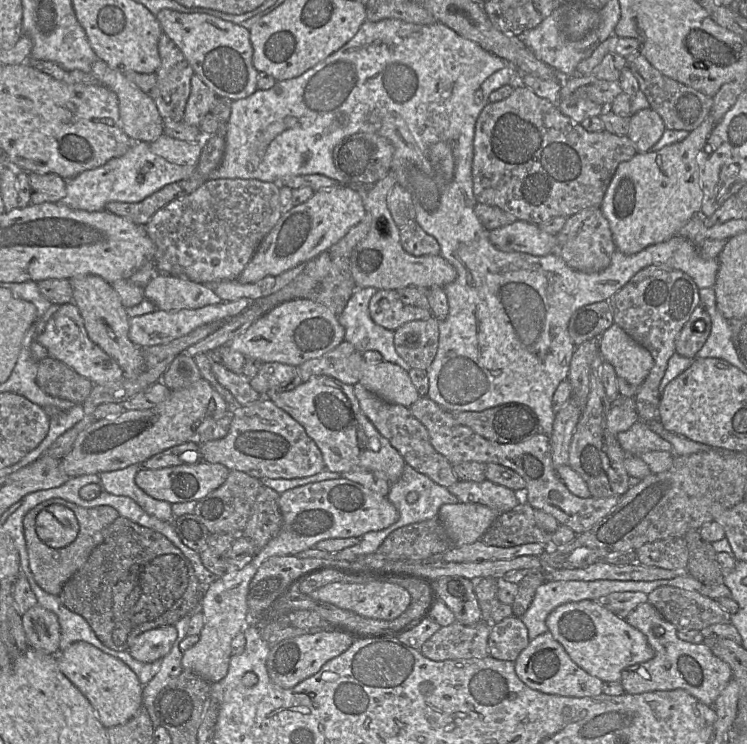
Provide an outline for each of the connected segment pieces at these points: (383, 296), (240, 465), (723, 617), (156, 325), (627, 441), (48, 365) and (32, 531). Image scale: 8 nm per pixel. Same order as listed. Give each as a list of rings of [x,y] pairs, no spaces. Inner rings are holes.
[[[378,289],[372,295],[369,313],[376,324],[392,331],[406,322],[433,316],[430,309],[404,304],[397,291],[389,289]]]
[[[267,397],[239,405],[232,413],[227,435],[199,444],[203,461],[220,463],[229,470],[244,472],[257,479],[296,479],[325,469],[321,451],[305,429]]]
[[[659,586],[647,595],[647,602],[678,631],[700,631],[714,624],[730,623],[731,614],[699,591]]]
[[[240,298],[229,302],[220,302],[198,309],[181,309],[178,311],[165,311],[156,309],[153,312],[134,316],[129,319],[129,338],[137,346],[148,348],[154,345],[171,342],[184,336],[196,328],[215,322],[224,321],[243,312],[254,300]]]
[[[641,420],[635,422],[628,430],[618,433],[616,438],[627,454],[640,455],[649,451],[672,451],[672,445]]]
[[[47,356],[38,363],[37,385],[48,395],[82,404],[94,386],[63,362]]]
[[[52,498],[34,507],[23,519],[23,528],[29,558],[29,567],[37,584],[47,593],[59,595],[65,583],[87,562],[93,550],[102,543],[108,526],[113,523],[119,513],[111,506],[83,508],[61,498]],[[52,504],[64,505],[72,510],[78,520],[77,538],[64,548],[51,548],[43,543],[36,533],[36,518],[46,507]]]

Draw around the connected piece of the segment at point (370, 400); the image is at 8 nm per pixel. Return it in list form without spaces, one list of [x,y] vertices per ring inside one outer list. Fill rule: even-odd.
[[[360,382],[353,385],[353,391],[362,413],[370,420],[377,431],[389,441],[391,446],[398,451],[406,464],[417,472],[428,476],[435,483],[447,488],[458,481],[453,472],[452,464],[434,449],[430,443],[426,427],[412,415],[408,407],[386,402],[366,389]]]

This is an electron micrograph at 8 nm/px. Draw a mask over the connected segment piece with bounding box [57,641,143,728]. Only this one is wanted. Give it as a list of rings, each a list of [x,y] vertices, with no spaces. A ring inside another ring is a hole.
[[[77,641],[59,652],[57,661],[61,672],[89,700],[105,728],[125,724],[141,709],[143,685],[134,671],[122,660],[85,641]]]

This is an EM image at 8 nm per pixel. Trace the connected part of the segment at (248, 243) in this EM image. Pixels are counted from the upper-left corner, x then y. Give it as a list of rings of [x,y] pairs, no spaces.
[[[211,178],[194,192],[169,202],[153,215],[144,227],[156,246],[156,273],[186,278],[202,284],[237,279],[283,213],[280,187],[278,182],[258,179]]]

